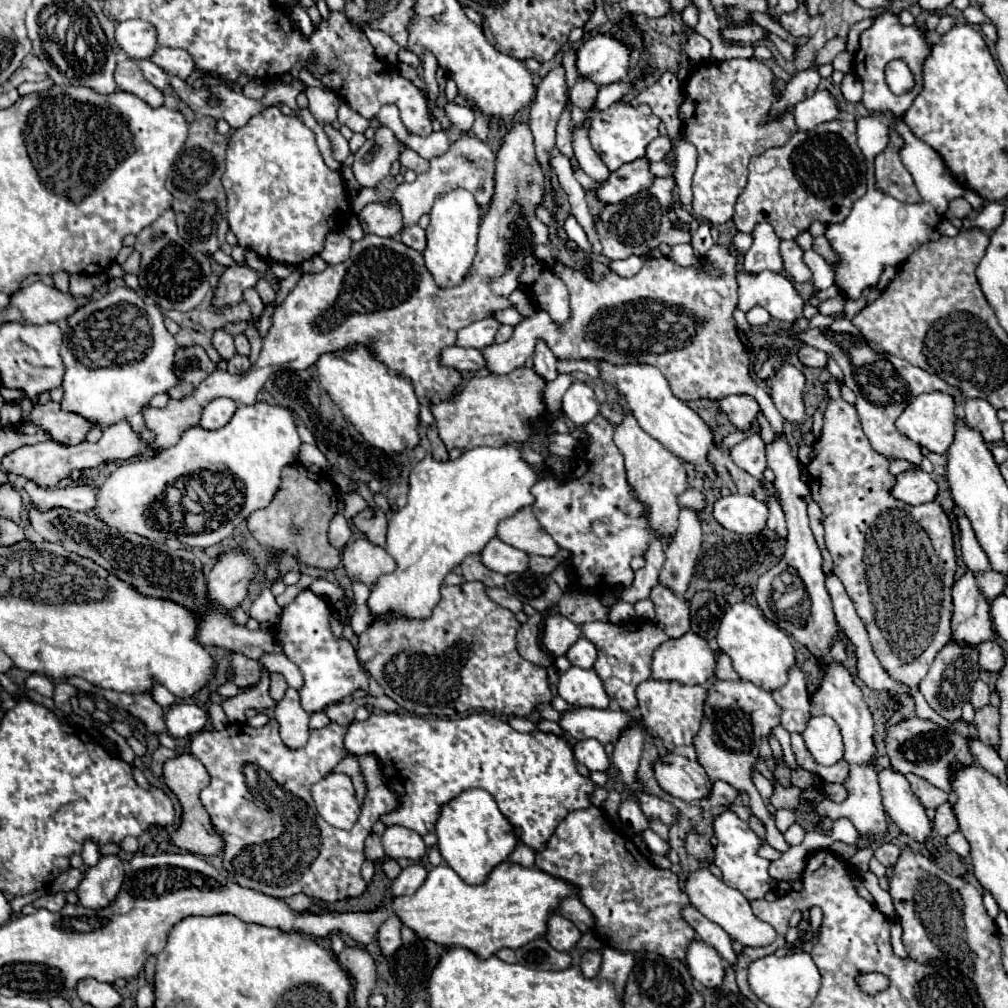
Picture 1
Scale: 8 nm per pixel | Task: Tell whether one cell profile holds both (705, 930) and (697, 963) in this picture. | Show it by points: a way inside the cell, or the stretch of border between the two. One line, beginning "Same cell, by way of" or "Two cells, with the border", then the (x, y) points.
Two cells, with the border (695, 937), (700, 938), (700, 940), (707, 942), (712, 948), (715, 948), (716, 952), (725, 960), (726, 965)

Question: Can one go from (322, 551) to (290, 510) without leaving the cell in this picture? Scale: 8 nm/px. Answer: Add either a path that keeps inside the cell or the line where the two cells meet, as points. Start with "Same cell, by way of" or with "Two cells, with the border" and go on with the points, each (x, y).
Same cell, by way of (310, 525)

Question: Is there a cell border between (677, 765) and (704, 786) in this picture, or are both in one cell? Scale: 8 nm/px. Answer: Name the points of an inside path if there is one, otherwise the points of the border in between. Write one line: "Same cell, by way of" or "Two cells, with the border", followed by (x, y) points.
Same cell, by way of (696, 794), (703, 790)

